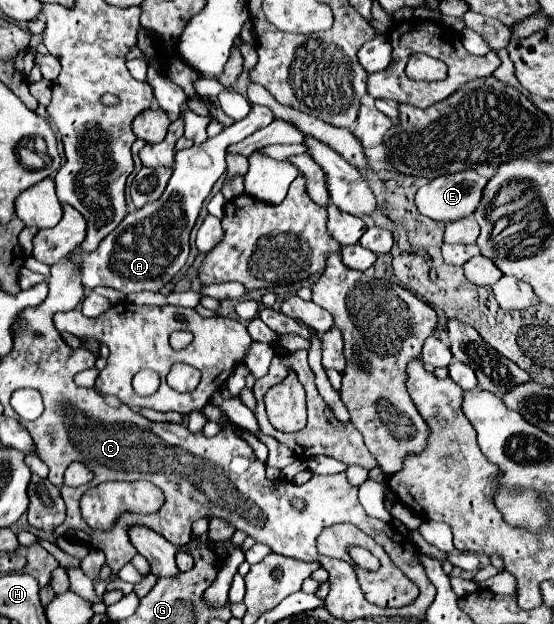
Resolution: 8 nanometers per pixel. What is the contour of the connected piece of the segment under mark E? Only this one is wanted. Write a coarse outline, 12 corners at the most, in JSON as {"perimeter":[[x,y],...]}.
{"perimeter":[[438,176],[416,192],[424,216],[460,220],[478,208],[488,178]]}

